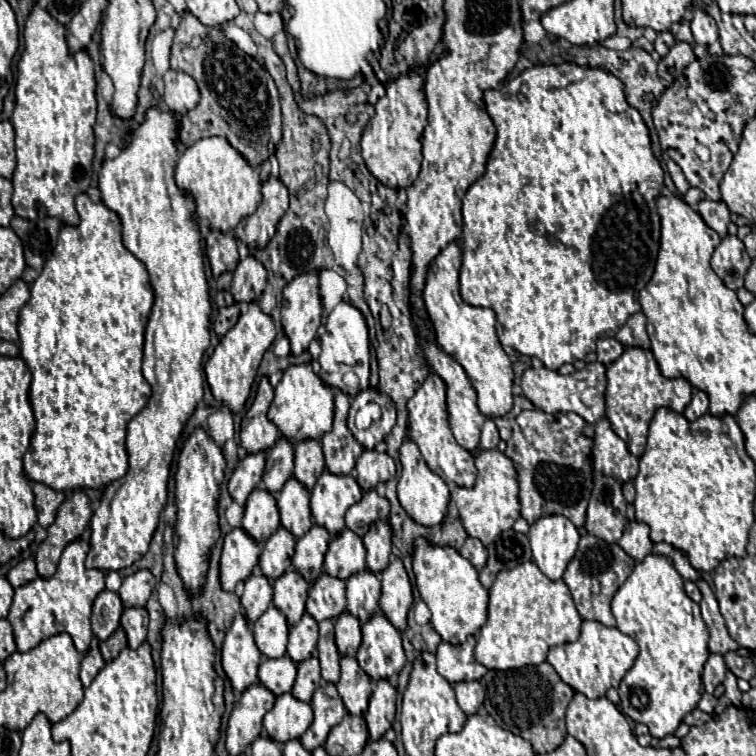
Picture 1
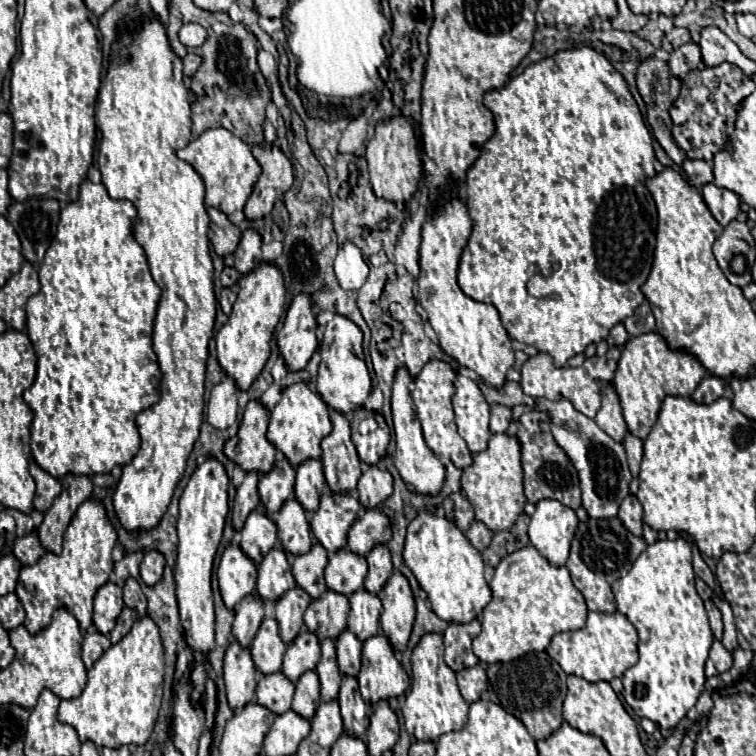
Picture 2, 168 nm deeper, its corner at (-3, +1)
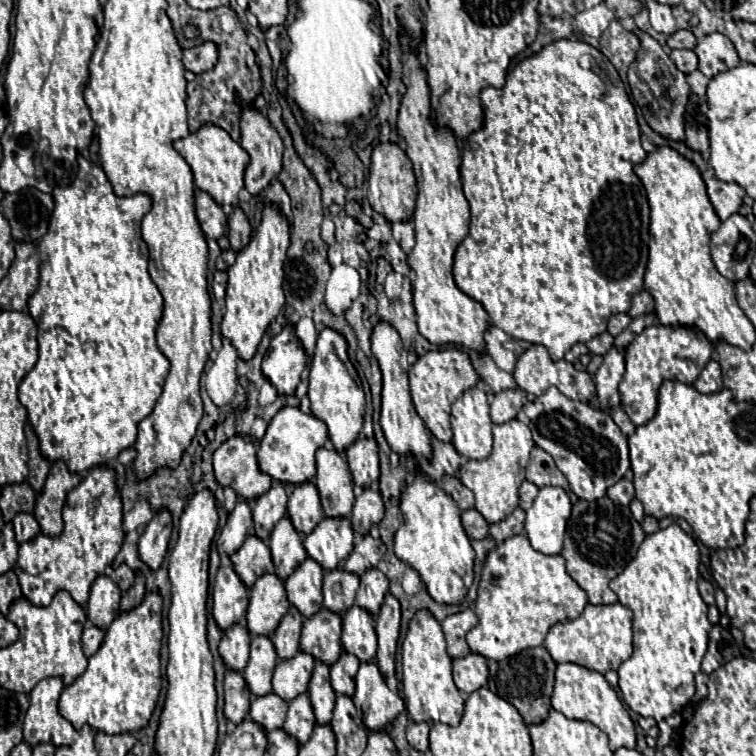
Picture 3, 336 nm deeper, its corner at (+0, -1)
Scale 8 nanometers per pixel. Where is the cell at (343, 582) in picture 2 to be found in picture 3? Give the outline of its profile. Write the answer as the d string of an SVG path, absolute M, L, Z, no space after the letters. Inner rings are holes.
M344 569L324 571L324 607L342 615L354 605L358 577Z

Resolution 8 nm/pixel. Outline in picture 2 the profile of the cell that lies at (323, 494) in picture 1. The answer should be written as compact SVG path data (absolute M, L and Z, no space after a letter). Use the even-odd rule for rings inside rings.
M323 493L319 509L311 515L311 531L329 553L335 553L347 545L347 529L361 509L351 493Z

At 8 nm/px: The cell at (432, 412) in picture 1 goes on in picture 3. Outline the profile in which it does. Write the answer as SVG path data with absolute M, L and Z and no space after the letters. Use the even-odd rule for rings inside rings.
M438 349L438 351L428 351L426 355L418 357L418 361L410 367L410 391L412 391L412 401L416 405L418 415L422 417L424 425L430 429L430 433L440 439L440 441L450 441L452 439L452 429L450 429L450 405L470 387L478 385L480 375L474 371L470 357L456 349Z

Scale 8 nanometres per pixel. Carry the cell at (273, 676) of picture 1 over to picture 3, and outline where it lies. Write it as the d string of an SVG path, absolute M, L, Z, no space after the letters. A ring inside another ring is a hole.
M274 693L264 697L254 697L250 703L250 719L258 721L258 725L262 725L266 733L282 727L286 719L286 711L288 711L288 703Z

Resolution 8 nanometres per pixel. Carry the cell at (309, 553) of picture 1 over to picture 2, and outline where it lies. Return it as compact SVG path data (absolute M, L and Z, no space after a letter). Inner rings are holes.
M313 543L311 549L303 555L293 557L293 577L301 589L305 589L313 599L321 597L327 591L323 571L327 565L327 551L321 543Z

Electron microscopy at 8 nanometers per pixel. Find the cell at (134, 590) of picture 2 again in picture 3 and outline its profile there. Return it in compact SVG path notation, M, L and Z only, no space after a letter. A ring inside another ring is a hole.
M122 563L120 567L114 569L114 581L118 583L118 587L120 587L122 591L128 591L130 585L134 583L134 571L132 571L128 565Z

